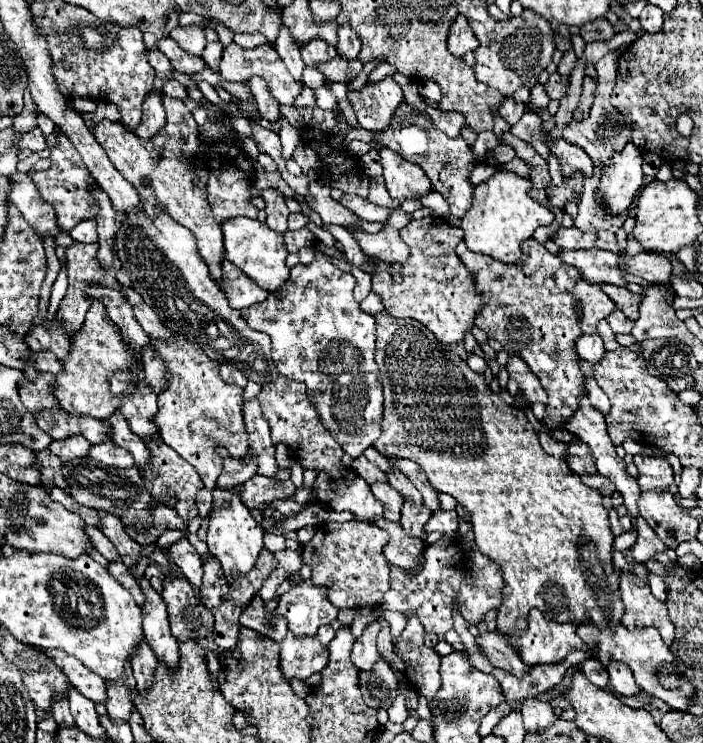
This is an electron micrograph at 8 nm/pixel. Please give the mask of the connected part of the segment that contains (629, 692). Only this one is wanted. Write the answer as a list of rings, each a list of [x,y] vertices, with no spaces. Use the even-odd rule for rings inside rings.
[[[613,661],[607,667],[607,673],[609,673],[609,679],[611,679],[613,691],[619,693],[621,697],[635,697],[635,695],[641,693],[639,685],[635,683],[635,677],[633,677],[633,673],[631,673],[631,669],[627,665]]]

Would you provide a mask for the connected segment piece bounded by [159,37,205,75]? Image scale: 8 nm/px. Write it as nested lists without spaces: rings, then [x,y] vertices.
[[[169,37],[165,41],[159,41],[159,51],[171,61],[173,71],[177,71],[177,73],[195,75],[205,69],[205,61],[201,57],[183,53],[183,49],[179,49],[179,45],[175,45],[175,41],[171,41]]]

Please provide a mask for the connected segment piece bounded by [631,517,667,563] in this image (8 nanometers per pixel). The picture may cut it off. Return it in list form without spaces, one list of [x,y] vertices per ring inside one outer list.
[[[639,517],[639,521],[637,521],[637,541],[631,547],[633,559],[639,561],[639,563],[647,563],[657,553],[665,553],[665,551],[667,551],[667,547],[659,541],[659,537],[655,537],[655,531],[643,521],[643,517]]]

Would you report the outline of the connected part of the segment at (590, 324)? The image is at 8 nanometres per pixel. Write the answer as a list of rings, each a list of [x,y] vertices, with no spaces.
[[[579,281],[575,285],[575,299],[581,301],[583,315],[581,315],[581,329],[585,335],[597,333],[597,323],[601,319],[607,319],[617,307],[615,303],[601,291],[599,285],[591,285],[587,281]]]

